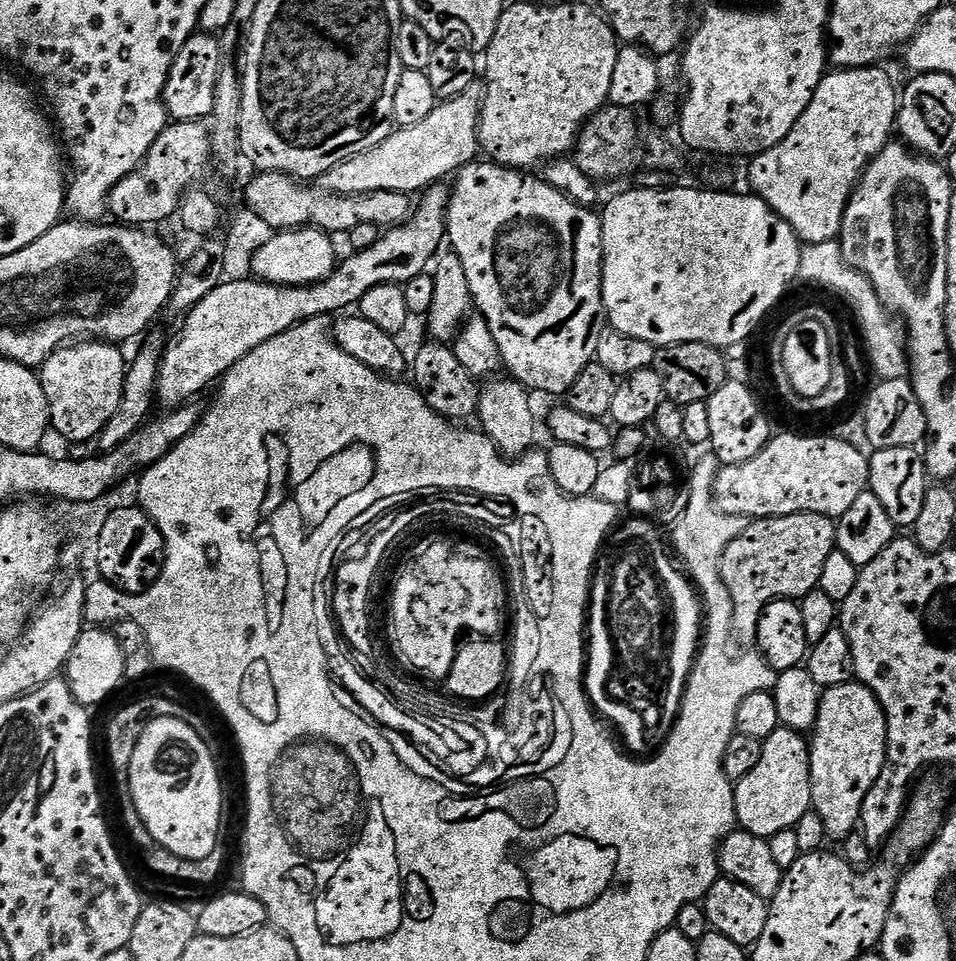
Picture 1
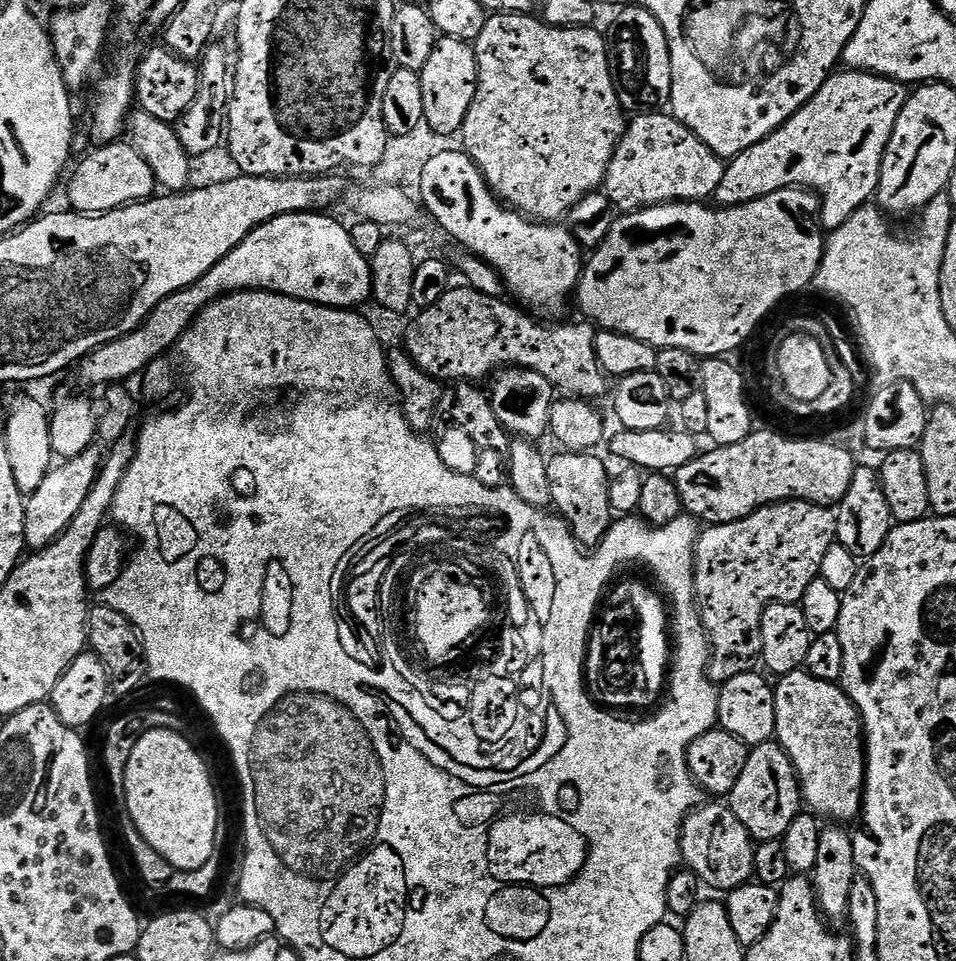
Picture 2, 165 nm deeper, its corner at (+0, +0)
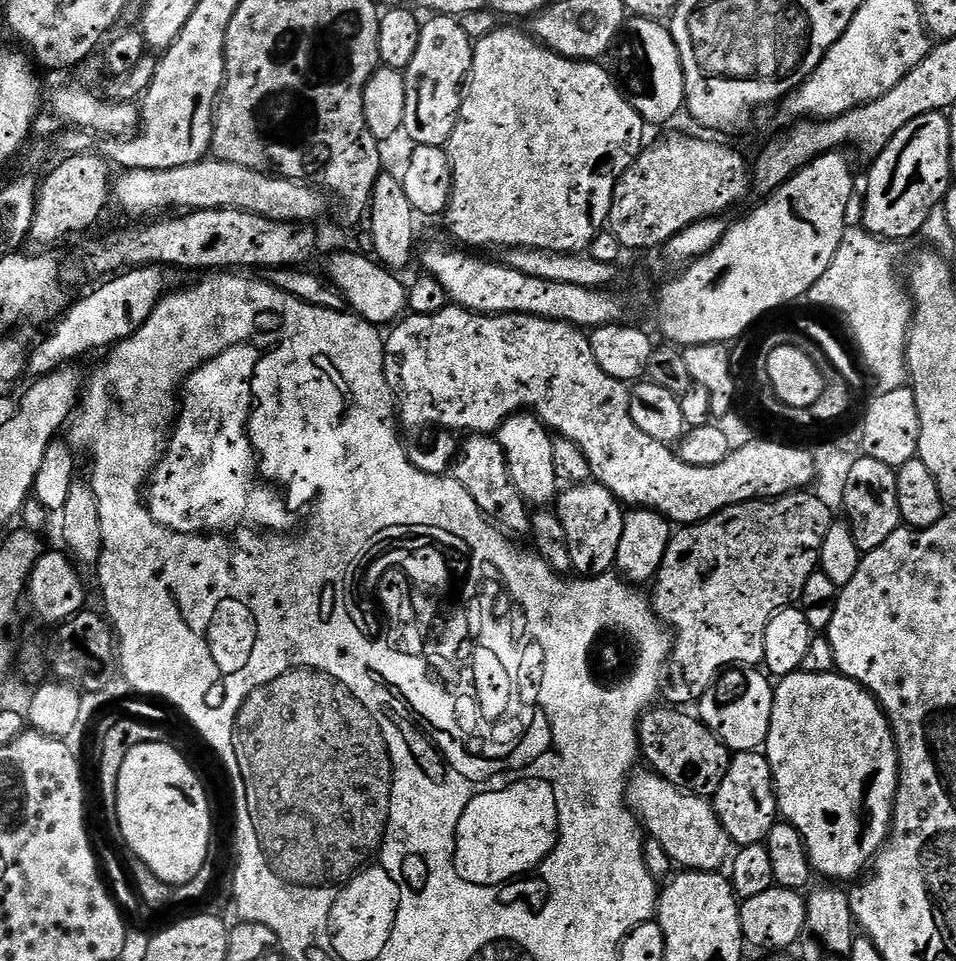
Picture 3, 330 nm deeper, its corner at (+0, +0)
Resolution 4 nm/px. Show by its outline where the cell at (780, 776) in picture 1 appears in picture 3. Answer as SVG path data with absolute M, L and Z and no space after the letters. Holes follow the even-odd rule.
M759 751L735 753L732 765L726 770L726 778L722 778L722 786L718 786L710 803L733 845L767 841L768 832L778 820L776 793L772 786L772 768L768 765L768 757Z

